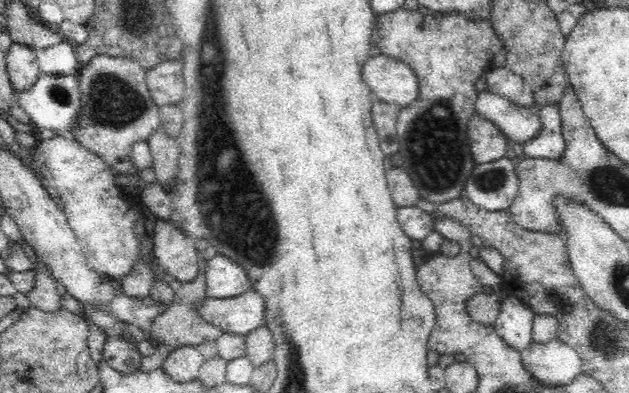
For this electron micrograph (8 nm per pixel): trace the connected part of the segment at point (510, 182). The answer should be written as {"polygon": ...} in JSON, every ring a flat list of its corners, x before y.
{"polygon":[[501,158,487,164,477,164,465,180,465,196,485,212,509,210,519,194,517,162]]}

